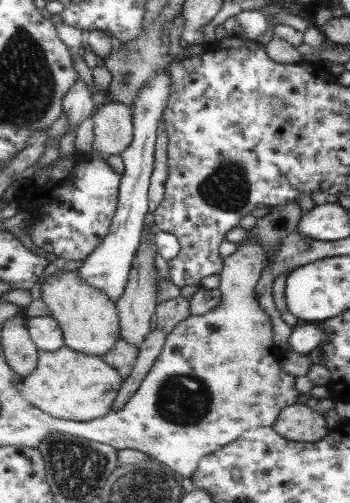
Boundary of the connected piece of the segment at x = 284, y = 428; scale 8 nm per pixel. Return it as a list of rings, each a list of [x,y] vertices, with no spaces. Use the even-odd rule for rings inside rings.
[[[296,403],[281,409],[271,428],[290,441],[316,442],[326,436],[324,420],[306,404]]]

